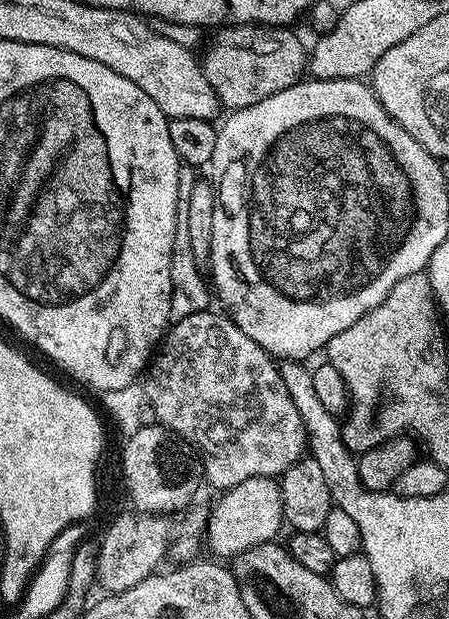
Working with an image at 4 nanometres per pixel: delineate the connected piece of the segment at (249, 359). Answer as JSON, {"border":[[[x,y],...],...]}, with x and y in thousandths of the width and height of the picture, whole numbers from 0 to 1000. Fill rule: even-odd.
{"border":[[[472,502],[425,504],[414,514],[392,517],[372,532],[370,541],[354,557],[352,574],[336,583],[334,593],[327,596],[325,609],[330,607],[330,616],[318,616],[316,620],[327,658],[334,661],[336,670],[341,666],[347,670],[341,674],[367,691],[376,691],[381,698],[394,698],[405,709],[432,719],[434,729],[450,738],[450,763],[461,780],[465,775],[477,787],[490,788],[488,792],[506,792],[530,785],[539,779],[548,779],[548,772],[575,772],[577,769],[621,772],[633,767],[633,761],[648,750],[661,750],[679,735],[682,725],[688,722],[686,698],[677,691],[675,679],[666,672],[655,645],[648,643],[637,619],[630,616],[617,583],[590,562],[575,559],[575,553],[566,553],[566,546],[539,540],[539,533],[506,509],[492,507],[488,511],[486,506]]]}

